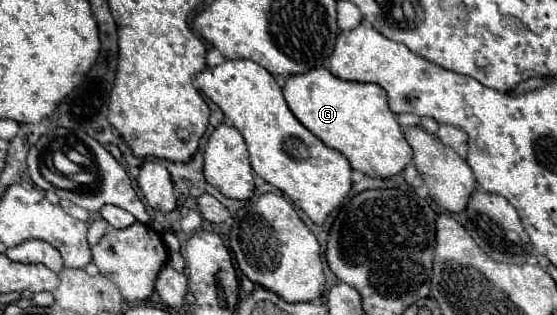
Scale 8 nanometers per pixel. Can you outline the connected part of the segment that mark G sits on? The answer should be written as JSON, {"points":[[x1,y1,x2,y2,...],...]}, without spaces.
{"points":[[325,68,289,76,283,94,295,118,311,130,325,146,341,152,353,170,369,178,387,178,403,172,413,160,413,150,403,138,395,114,387,106,387,92,377,84,347,82]]}

